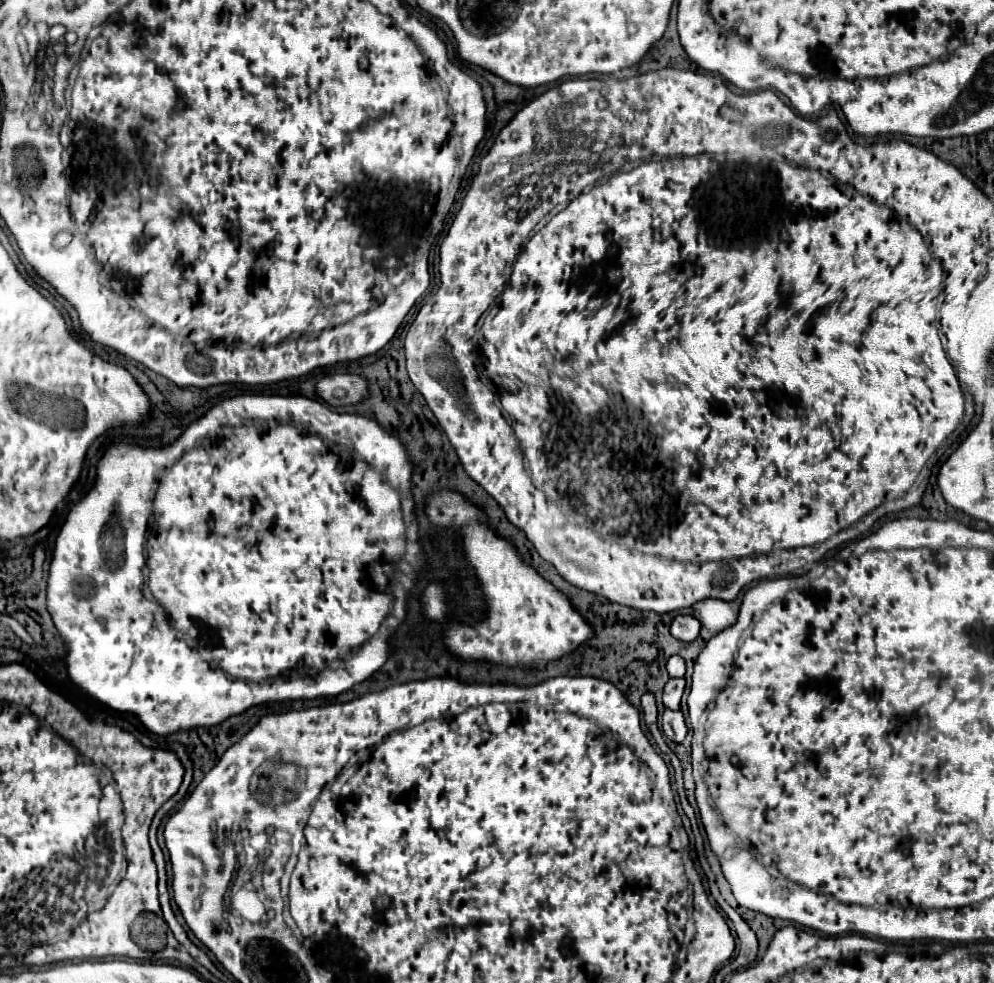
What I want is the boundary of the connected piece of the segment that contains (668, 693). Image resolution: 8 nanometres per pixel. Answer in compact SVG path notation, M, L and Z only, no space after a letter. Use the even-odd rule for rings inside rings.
M669 678L663 690L663 704L671 710L679 710L683 690L685 690L685 678Z

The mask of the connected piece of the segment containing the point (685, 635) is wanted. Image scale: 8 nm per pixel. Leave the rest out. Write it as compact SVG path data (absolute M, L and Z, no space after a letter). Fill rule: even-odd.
M679 614L671 624L671 634L683 642L695 640L699 636L699 632L701 632L701 622L691 614L685 614L685 616Z

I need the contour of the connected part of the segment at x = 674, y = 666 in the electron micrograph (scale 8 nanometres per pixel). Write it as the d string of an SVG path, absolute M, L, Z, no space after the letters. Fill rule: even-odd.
M671 656L667 662L669 676L685 676L685 660L681 656Z

